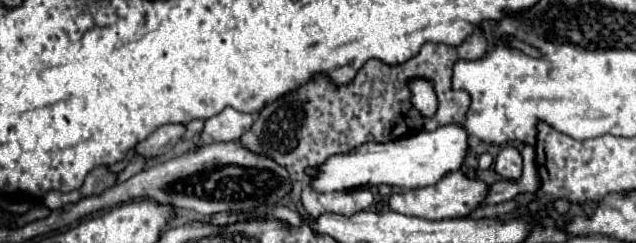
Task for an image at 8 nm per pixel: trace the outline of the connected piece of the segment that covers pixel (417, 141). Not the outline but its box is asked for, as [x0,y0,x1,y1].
[307,125,469,191]

